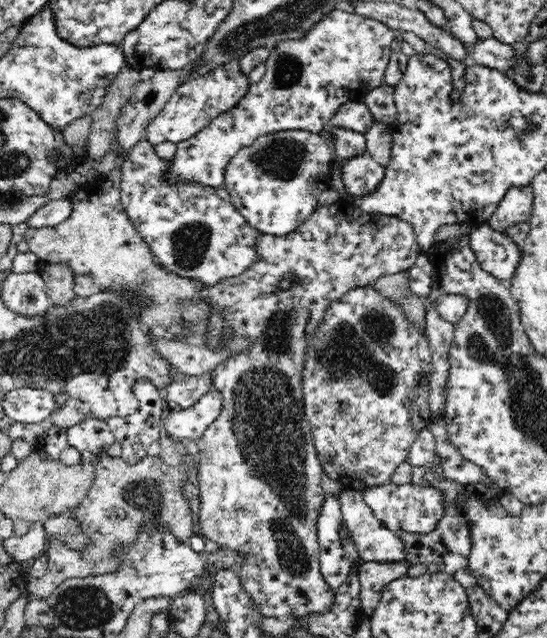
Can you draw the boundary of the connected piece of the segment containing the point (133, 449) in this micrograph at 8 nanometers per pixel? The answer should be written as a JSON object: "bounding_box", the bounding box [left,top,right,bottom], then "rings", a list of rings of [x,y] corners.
{"bounding_box":[103,380,169,465],"rings":[[[137,380],[131,388],[140,402],[139,410],[129,416],[113,415],[103,420],[115,436],[116,441],[121,444],[121,457],[129,465],[138,463],[144,456],[147,456],[147,448],[159,440],[159,436],[163,433],[163,416],[169,408],[163,397],[163,391],[152,382]]]}

